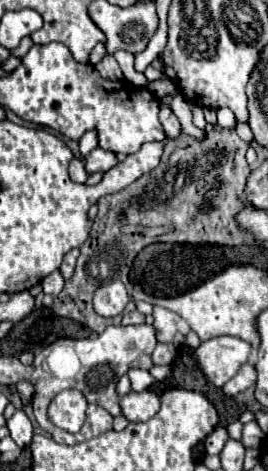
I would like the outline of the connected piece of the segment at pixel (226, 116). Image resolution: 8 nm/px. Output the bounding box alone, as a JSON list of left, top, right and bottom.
[217,108,234,128]

